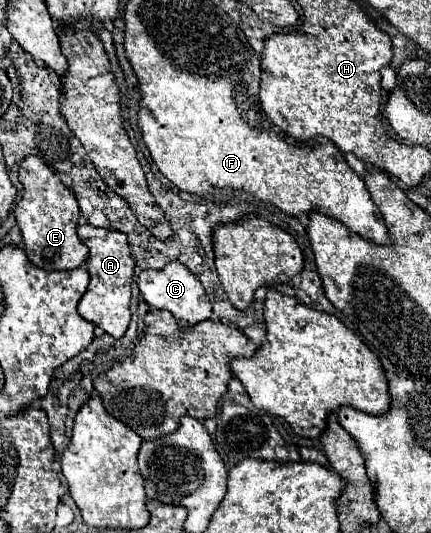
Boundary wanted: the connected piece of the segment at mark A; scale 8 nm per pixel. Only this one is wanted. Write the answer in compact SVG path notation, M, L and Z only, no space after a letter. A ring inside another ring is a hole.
M80 225L78 237L88 245L90 255L86 261L86 269L90 273L90 285L86 293L82 295L78 303L78 313L94 323L96 327L102 327L108 335L120 339L128 325L130 325L130 287L132 287L132 275L134 275L134 259L130 255L130 245L124 233L114 229L98 229L92 225Z

